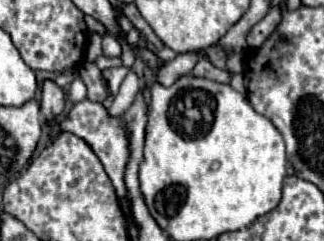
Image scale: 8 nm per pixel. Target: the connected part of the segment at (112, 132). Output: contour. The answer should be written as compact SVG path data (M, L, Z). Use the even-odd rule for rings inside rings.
M84 99L80 103L76 103L70 113L54 127L52 137L56 135L56 131L70 131L78 137L82 137L98 155L98 159L102 161L118 197L122 197L124 203L124 211L126 215L130 215L130 199L128 199L128 189L124 187L124 167L128 165L128 129L124 127L122 117L112 117L108 113L108 109L104 109L102 103L94 103L90 99Z

